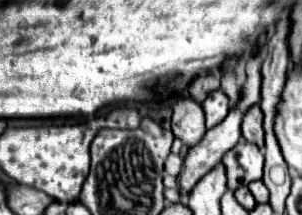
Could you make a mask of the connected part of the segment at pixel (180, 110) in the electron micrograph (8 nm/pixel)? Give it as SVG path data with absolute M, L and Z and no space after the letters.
M190 95L174 101L174 113L172 113L172 133L182 139L186 147L196 145L202 135L206 133L204 127L204 111L202 105L192 99Z

